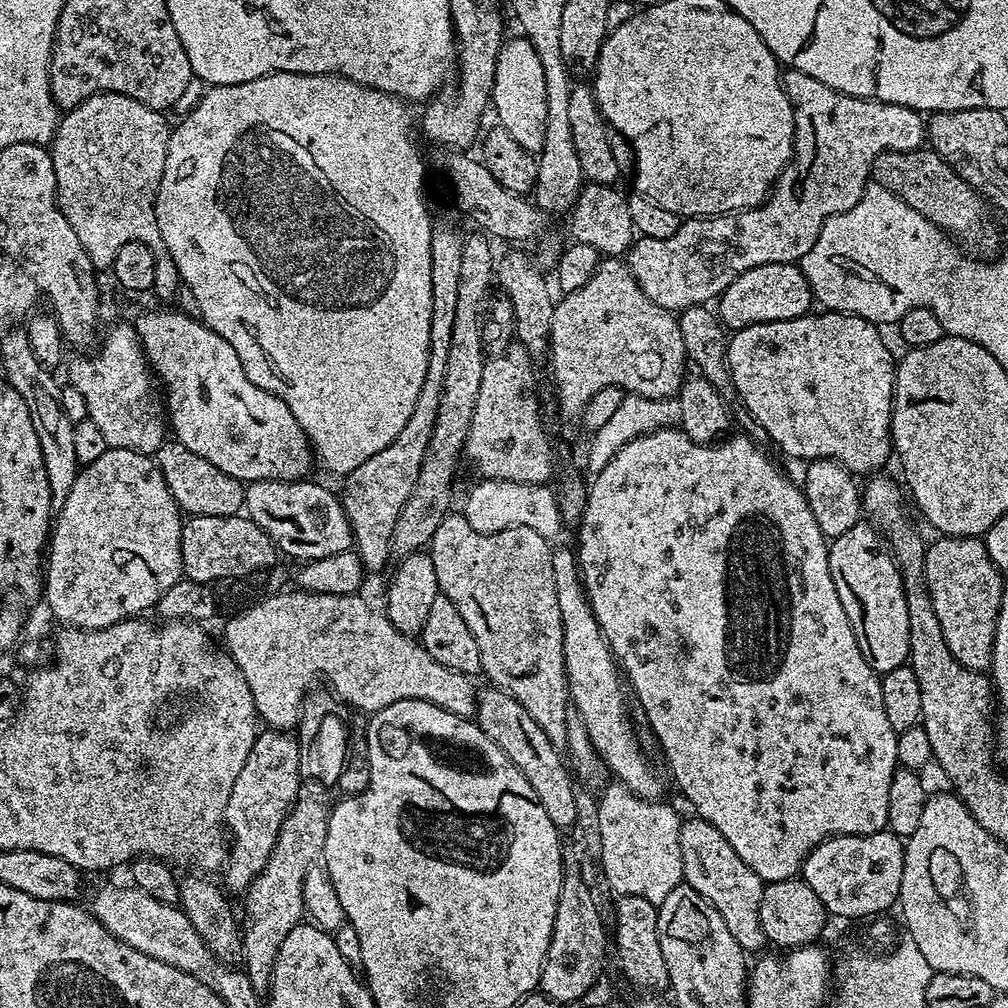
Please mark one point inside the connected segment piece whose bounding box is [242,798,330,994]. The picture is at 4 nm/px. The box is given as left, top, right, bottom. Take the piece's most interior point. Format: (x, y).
(273, 905)

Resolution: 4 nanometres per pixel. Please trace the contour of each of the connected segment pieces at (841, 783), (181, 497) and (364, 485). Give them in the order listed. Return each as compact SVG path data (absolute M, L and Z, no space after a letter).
M679 427L660 428L657 432L647 432L645 436L634 438L634 442L626 442L610 462L601 472L595 473L588 491L588 500L585 502L583 516L578 521L578 547L575 549L576 558L580 562L580 579L584 581L584 593L588 596L590 606L594 610L594 618L602 630L604 637L608 639L608 647L612 649L612 655L616 658L616 663L622 669L627 683L630 685L630 692L636 695L636 700L640 703L640 708L644 711L644 716L648 719L648 724L652 727L652 732L656 735L656 740L660 743L660 748L664 751L664 756L668 759L668 768L672 771L672 776L676 779L676 784L680 787L680 792L696 807L695 815L699 819L710 822L734 846L738 858L758 874L766 882L773 880L793 879L803 869L804 859L808 857L814 849L824 840L831 836L865 836L875 832L883 832L888 827L886 809L888 796L890 795L890 778L898 767L896 763L896 733L890 726L890 718L886 718L884 709L884 695L880 685L881 677L862 658L862 650L858 646L858 638L854 638L854 630L850 626L850 618L846 618L846 610L842 610L842 602L838 598L838 590L834 590L834 578L830 574L830 562L828 561L829 541L818 530L818 522L814 522L814 514L810 514L808 499L804 496L803 487L797 481L792 480L787 475L785 469L775 464L766 453L763 452L761 445L748 438L744 434L725 438L715 444L699 444L694 442L685 432L681 432Z
M165 439L163 446L154 453L154 459L181 513L188 516L238 516L244 512L245 485L230 474L222 474L222 470L206 462L206 458L198 458L198 454L186 450L179 440Z
M433 219L430 238L430 350L426 378L422 378L422 390L418 390L418 402L414 402L414 410L410 410L406 426L398 430L398 438L394 438L390 446L378 450L378 454L366 458L362 466L347 473L343 477L344 489L339 489L338 492L340 504L352 527L354 551L364 563L364 571L368 574L383 573L384 563L389 563L391 534L406 500L411 497L418 482L418 472L422 468L434 432L438 406L442 402L447 360L450 358L453 337L458 332L454 326L454 314L458 307L458 278L462 274L464 237L465 233L459 232L450 221Z

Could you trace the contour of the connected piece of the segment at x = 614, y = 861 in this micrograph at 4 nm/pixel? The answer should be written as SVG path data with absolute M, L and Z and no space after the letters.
M612 782L612 785L600 796L600 805L596 808L594 827L602 838L602 850L598 857L600 868L604 871L604 880L616 891L617 897L633 896L646 898L646 902L659 905L682 883L682 845L678 842L682 816L679 816L668 804L660 803L657 799L644 800L634 794L625 784Z

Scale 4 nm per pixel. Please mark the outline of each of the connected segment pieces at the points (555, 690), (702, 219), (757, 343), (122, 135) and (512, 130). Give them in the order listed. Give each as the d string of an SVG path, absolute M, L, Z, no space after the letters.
M450 512L436 528L428 545L428 553L434 562L441 595L450 598L457 606L462 620L474 636L482 659L480 666L483 675L488 676L491 685L520 702L530 718L542 727L551 744L561 752L565 751L570 725L570 697L562 650L562 620L554 587L553 558L544 538L532 528L522 525L496 533L478 533L468 524L463 513Z
M791 70L783 73L782 83L784 92L790 98L794 109L794 150L792 151L792 161L785 166L776 183L772 185L772 191L769 192L767 200L757 208L748 208L744 212L729 212L726 216L697 216L685 219L678 226L678 230L674 230L674 234L670 238L646 238L645 236L640 236L632 247L628 249L626 263L629 270L634 274L638 286L644 291L646 298L650 298L655 304L665 308L666 311L676 314L688 307L698 307L707 305L711 302L710 300L715 301L726 290L726 286L730 286L730 282L734 282L734 278L746 274L746 270L754 270L754 266L795 264L799 262L803 256L810 254L810 246L814 246L814 242L818 242L818 234L831 216L850 210L850 206L858 206L865 188L870 183L874 162L882 153L886 150L912 152L915 148L921 147L925 143L925 117L921 113L915 112L913 108L898 106L897 104L883 104L881 100L867 100L857 96L847 96L841 92L834 91L830 86L826 86L826 82L818 82L818 78L810 78L810 74L802 74Z
M820 310L817 311L815 314L809 314L807 316L799 316L798 318L794 318L793 320L766 322L765 324L755 324L754 326L750 326L749 328L739 329L739 331L737 331L735 335L733 335L731 339L727 341L729 370L733 378L733 384L737 390L739 403L742 405L742 408L753 417L753 419L761 424L762 429L764 429L764 431L768 435L768 440L771 441L771 443L776 443L777 446L780 447L782 451L784 451L783 455L785 457L793 456L794 458L802 459L807 462L811 462L814 460L836 460L842 467L848 469L848 471L853 474L861 474L860 472L864 472L863 474L872 474L875 473L877 470L883 469L880 467L882 467L883 464L887 462L888 456L890 460L890 457L893 455L894 452L894 449L892 447L892 395L894 394L894 390L896 389L897 361L894 359L894 356L892 360L892 352L890 349L888 349L887 342L884 341L882 337L880 337L880 332L881 329L877 327L877 325L872 324L866 318L858 318L857 316L846 314L845 312L829 312L827 310Z
M100 92L61 115L50 151L56 179L56 203L66 222L70 222L74 234L78 234L78 242L82 242L82 250L86 250L94 267L100 270L106 264L104 236L120 236L119 238L142 242L150 254L154 254L154 286L151 291L158 299L164 300L160 302L172 302L168 300L182 292L182 281L178 266L174 266L174 258L170 258L170 250L166 250L166 242L162 242L156 217L156 195L166 170L166 154L172 137L170 123L164 116L167 115L163 111L146 106L129 96L117 92Z
M523 35L505 39L498 54L498 70L494 70L491 107L496 108L499 127L505 128L528 152L538 154L546 134L546 74L538 59L538 50Z

